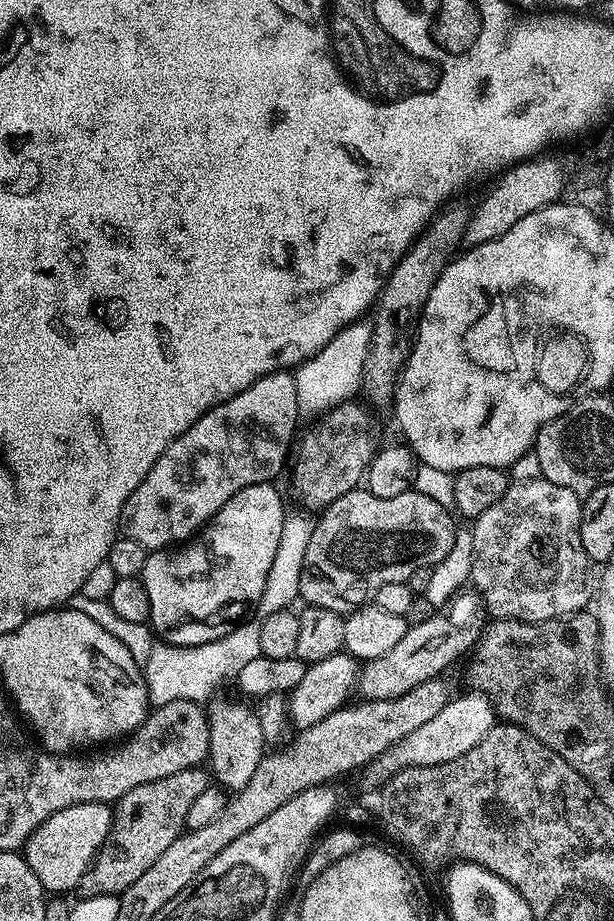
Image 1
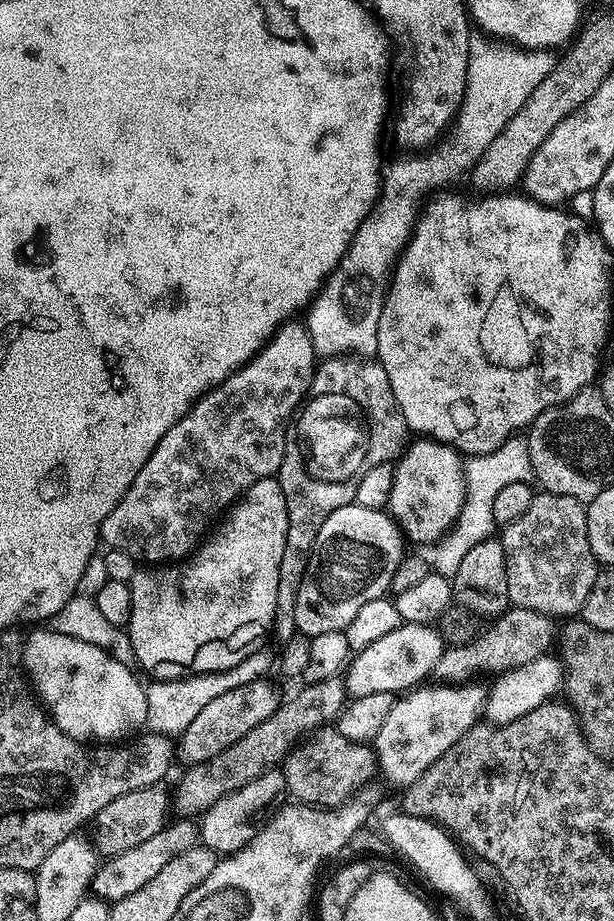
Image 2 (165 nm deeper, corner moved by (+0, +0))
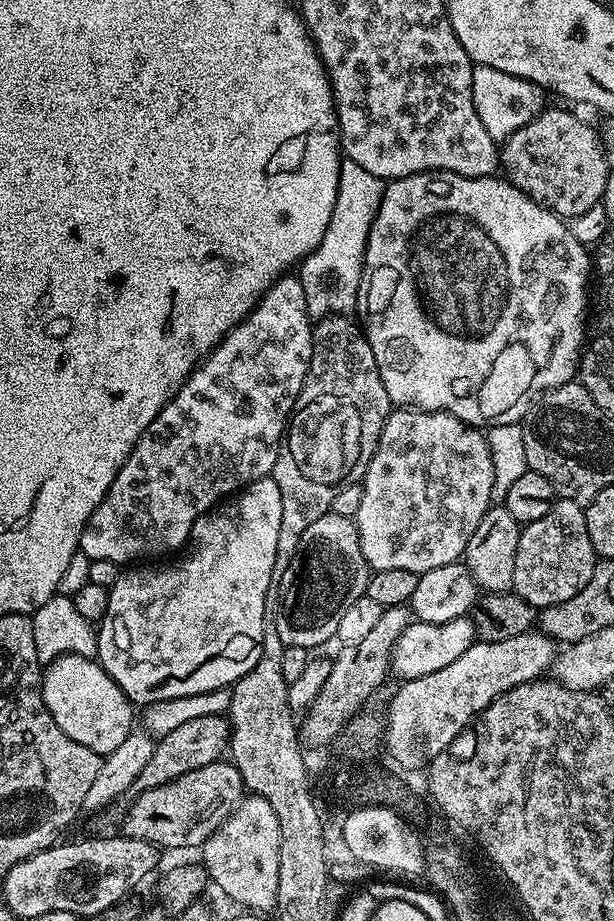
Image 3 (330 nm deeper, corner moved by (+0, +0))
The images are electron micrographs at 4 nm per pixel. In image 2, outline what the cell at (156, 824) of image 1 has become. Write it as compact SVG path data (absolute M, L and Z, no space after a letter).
M340 676L317 684L304 684L301 689L297 696L289 700L287 697L278 706L278 710L266 718L266 722L258 722L250 734L242 734L234 746L226 746L226 750L214 754L209 760L183 769L185 772L176 784L176 796L174 792L174 812L177 817L199 817L229 792L246 786L251 780L259 779L266 768L272 768L275 764L277 767L292 750L297 743L296 738L302 732L309 733L339 717L346 703L346 684Z

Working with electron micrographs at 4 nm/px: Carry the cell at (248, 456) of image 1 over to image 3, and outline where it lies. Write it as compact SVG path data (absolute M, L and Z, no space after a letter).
M285 274L274 281L244 321L237 328L232 328L224 336L224 341L210 355L204 357L196 371L178 390L178 394L174 394L174 398L160 411L158 418L154 418L154 422L150 422L150 426L142 434L142 438L138 438L138 442L132 453L126 458L122 470L118 470L106 498L102 498L102 502L96 507L92 517L88 519L88 525L84 528L84 533L80 539L80 551L85 552L89 560L105 560L121 566L147 561L144 560L147 556L160 556L163 552L176 552L183 544L189 543L192 527L199 516L203 516L208 509L216 507L225 498L231 497L241 488L254 483L255 480L260 480L264 476L271 476L272 467L280 453L288 417L292 415L292 408L296 404L298 394L302 390L310 370L313 327L314 324L309 317L306 306L306 290L302 290L299 275Z

